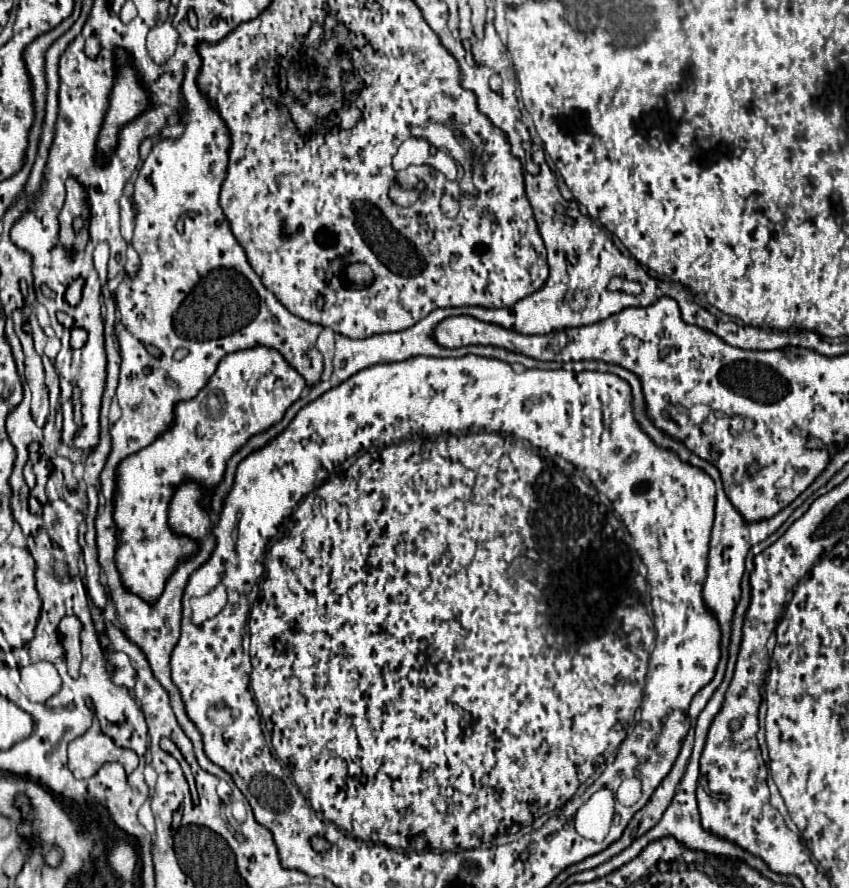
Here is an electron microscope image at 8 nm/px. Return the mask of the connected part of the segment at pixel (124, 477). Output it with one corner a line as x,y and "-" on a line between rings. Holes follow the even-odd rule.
253,346
247,350
237,350
227,354
219,366
217,372
211,376
207,386
191,400
177,402
177,414
173,418
173,424
159,434
153,444
149,444
145,450
139,450
137,454
131,454
123,458
117,466
117,490
113,496
113,520
117,526
117,550
115,550
115,566
121,576
121,582
125,590
131,594
137,594
141,600
153,604
163,594
165,582
173,570
189,560
199,548
197,542
189,536
179,536
173,530
169,530
167,524
167,510
169,502
185,480
197,482
201,488
207,490
207,494
201,500
201,506
209,506
209,492
213,486
217,486
223,478
225,462
253,436
261,434
261,430
269,430
273,422
279,422
287,408
301,398
301,392
305,390
305,378
291,366
287,360
273,348
267,346
-
195,402
201,402
197,408

